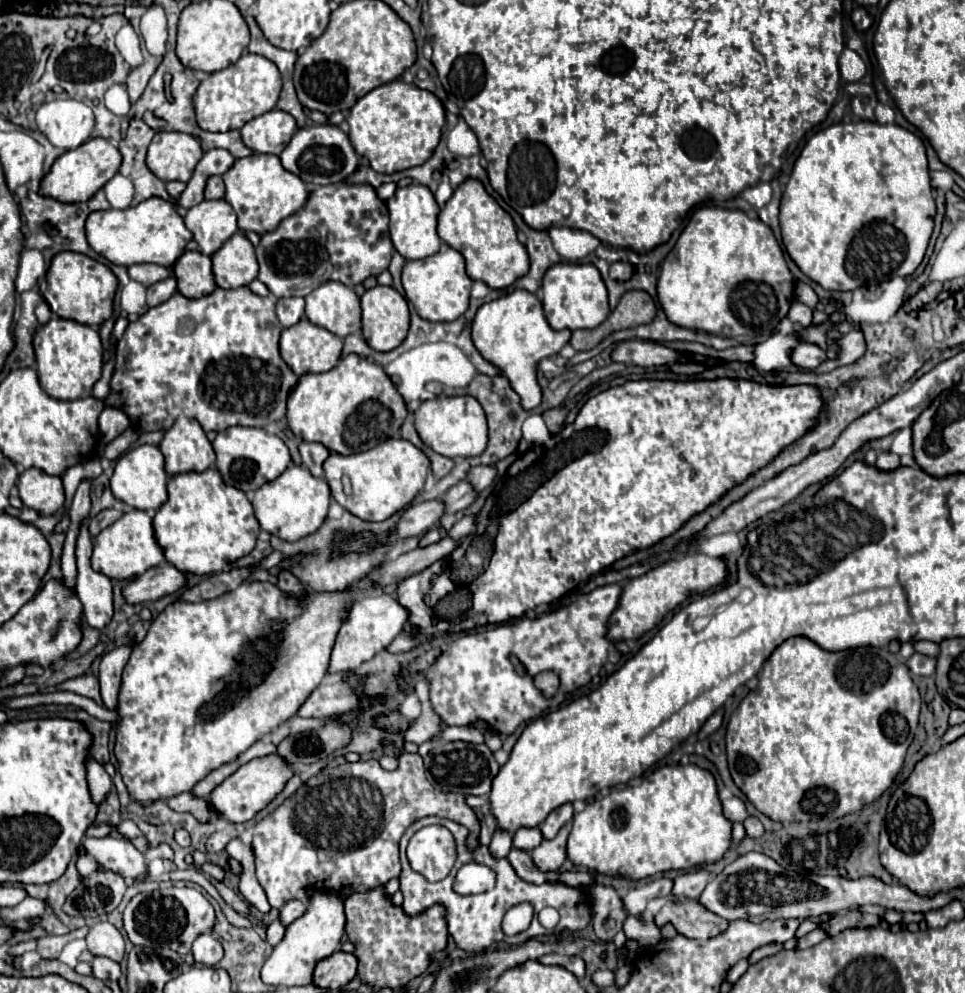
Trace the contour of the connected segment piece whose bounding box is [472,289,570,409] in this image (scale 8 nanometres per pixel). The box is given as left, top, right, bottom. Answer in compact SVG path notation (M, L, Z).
M514 289L478 309L472 325L472 341L482 357L510 379L512 389L522 397L522 407L534 409L542 399L540 385L536 383L536 365L540 359L556 355L570 341L570 329L552 329L544 317L540 299L534 293L526 293L526 289Z

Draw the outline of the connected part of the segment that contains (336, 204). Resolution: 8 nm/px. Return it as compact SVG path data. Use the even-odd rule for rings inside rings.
M332 183L310 193L304 209L284 219L276 231L262 235L256 247L260 263L258 279L274 297L306 297L314 291L328 265L332 263L330 279L354 287L370 275L380 275L388 269L392 257L392 241L388 233L388 209L378 199L372 185ZM294 259L294 269L292 267Z

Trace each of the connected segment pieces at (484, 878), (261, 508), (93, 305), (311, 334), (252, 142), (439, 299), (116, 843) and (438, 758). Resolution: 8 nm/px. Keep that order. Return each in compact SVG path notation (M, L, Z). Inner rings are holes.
M466 863L458 869L454 891L460 895L484 893L496 885L496 873L482 863Z
M290 465L278 479L262 485L254 495L254 513L260 527L284 541L298 541L314 533L326 519L330 505L330 487L322 477L314 477L302 465Z
M72 251L58 253L46 273L48 289L44 293L46 301L50 303L52 311L62 319L72 319L84 325L100 325L112 315L114 293L118 287L118 279L110 267Z
M302 317L302 321L298 321L298 325L292 325L290 329L282 331L280 355L296 375L324 373L324 371L330 371L340 361L342 339L336 337L334 333L326 331L324 327L318 327L318 325L310 323L306 317Z
M272 109L264 115L258 115L240 129L246 147L258 153L272 155L280 155L284 151L294 131L296 131L294 117L290 117L290 113L282 113L280 109Z
M440 249L436 255L418 261L406 261L402 271L402 285L406 299L414 305L416 313L426 321L454 321L468 309L472 279L466 275L464 257L452 249Z
M86 837L84 847L106 871L114 871L120 877L146 875L144 855L128 839Z
M464 741L434 743L424 763L426 763L426 777L434 785L434 789L462 795L488 795L492 779L500 771L500 765L496 763L492 751L486 745L472 745Z

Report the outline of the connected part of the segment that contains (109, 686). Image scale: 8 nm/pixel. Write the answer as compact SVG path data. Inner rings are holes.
M130 639L130 643L126 643L126 645L120 645L120 647L108 651L100 659L98 681L100 681L100 693L102 693L102 701L104 701L106 709L116 709L116 705L118 705L122 671L124 671L124 665L128 663L132 647L134 647L134 639Z

